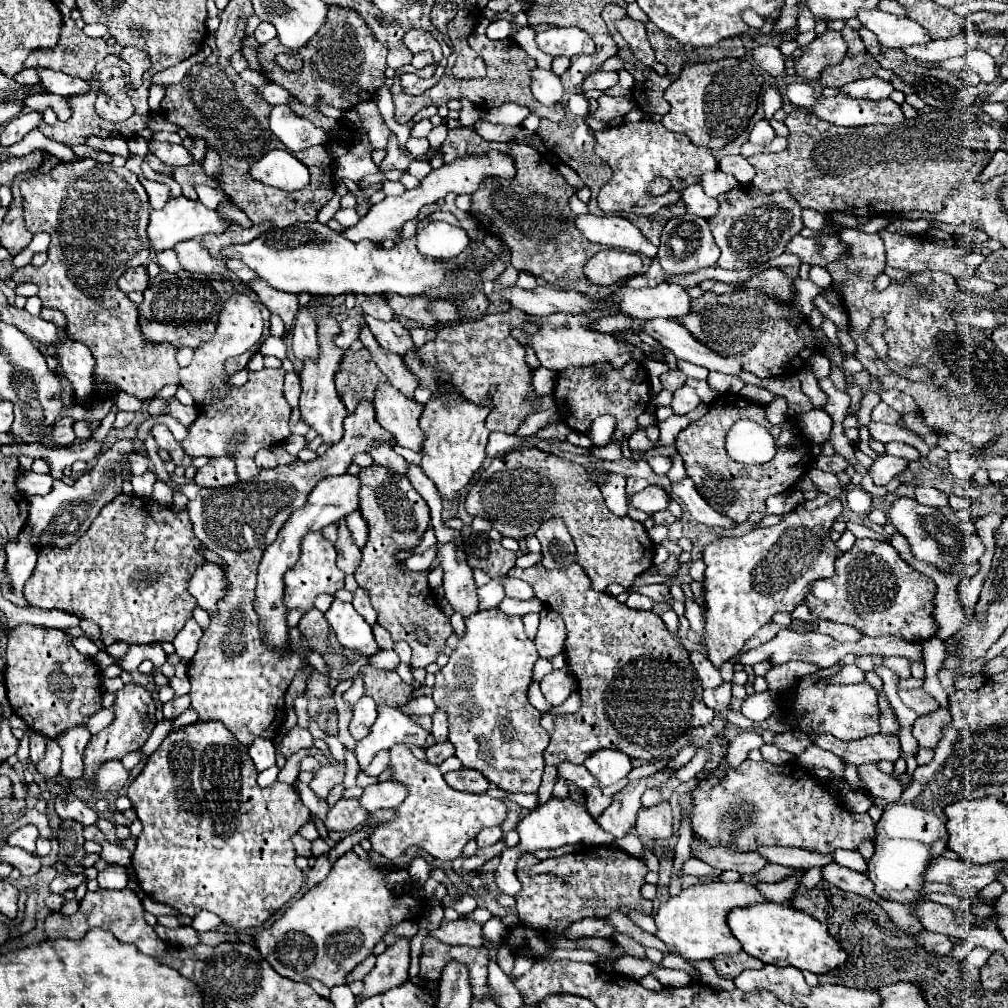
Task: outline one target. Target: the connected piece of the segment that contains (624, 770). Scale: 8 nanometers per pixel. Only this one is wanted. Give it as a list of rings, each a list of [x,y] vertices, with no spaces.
[[[601,749],[593,753],[593,757],[589,757],[583,765],[599,781],[601,789],[621,781],[631,771],[631,759],[625,753],[613,749]]]

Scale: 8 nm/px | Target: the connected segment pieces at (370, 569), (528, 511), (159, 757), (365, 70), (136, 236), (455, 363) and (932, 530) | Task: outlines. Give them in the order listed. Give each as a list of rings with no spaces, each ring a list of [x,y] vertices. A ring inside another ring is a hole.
[[[375,463],[371,467],[361,469],[359,481],[359,511],[369,525],[369,541],[363,547],[363,559],[359,569],[355,571],[355,581],[361,589],[369,593],[371,607],[377,611],[377,623],[391,633],[393,641],[407,641],[411,645],[411,665],[427,667],[429,663],[435,663],[437,653],[445,649],[445,641],[451,635],[451,623],[449,617],[445,617],[441,609],[437,609],[435,597],[431,597],[429,593],[431,589],[425,577],[427,571],[413,573],[409,569],[397,569],[395,553],[399,549],[411,549],[419,543],[431,521],[429,507],[407,477],[395,475],[383,465]],[[419,629],[423,629],[429,635],[427,645],[419,643]]]
[[[535,447],[515,449],[491,459],[469,489],[465,511],[471,517],[491,521],[493,529],[503,537],[517,541],[535,535],[541,521],[561,517],[577,547],[577,563],[589,575],[595,591],[605,591],[611,583],[631,587],[635,577],[653,565],[655,545],[645,527],[631,517],[613,515],[607,509],[599,487],[585,475],[581,465],[543,453]]]
[[[203,721],[203,723],[193,723],[187,727],[181,727],[179,731],[171,731],[163,743],[159,745],[159,749],[145,761],[143,771],[131,781],[129,789],[127,789],[129,799],[133,801],[133,807],[137,811],[139,821],[143,823],[143,831],[137,839],[137,849],[133,851],[133,871],[137,875],[137,881],[141,885],[141,889],[157,903],[165,903],[171,905],[173,909],[177,909],[183,915],[195,917],[201,909],[207,909],[215,915],[219,915],[223,919],[225,925],[233,927],[233,929],[249,929],[249,927],[257,927],[261,923],[265,923],[277,909],[281,909],[289,899],[293,899],[301,885],[303,885],[303,873],[301,869],[295,865],[295,849],[291,843],[291,837],[309,821],[309,809],[301,803],[297,791],[293,785],[287,783],[279,783],[275,781],[269,787],[259,787],[257,785],[257,769],[251,761],[251,757],[247,755],[247,747],[241,745],[235,735],[221,723],[221,721]]]
[[[335,5],[329,7],[325,27],[297,53],[303,59],[303,69],[297,73],[283,73],[283,77],[277,73],[277,83],[295,95],[295,99],[303,105],[315,107],[315,103],[321,101],[339,109],[351,109],[361,101],[373,99],[373,95],[383,87],[387,47],[373,37],[363,17],[359,17],[353,9]]]
[[[81,159],[75,163],[59,163],[51,173],[41,177],[31,177],[21,183],[25,225],[29,231],[47,231],[51,235],[51,245],[47,249],[47,263],[43,267],[25,265],[17,269],[11,279],[23,283],[35,283],[39,287],[37,297],[43,307],[59,309],[67,317],[67,335],[73,341],[85,343],[95,357],[95,389],[97,399],[107,399],[117,391],[139,397],[141,401],[153,399],[157,391],[165,385],[179,385],[179,363],[175,359],[177,349],[169,343],[149,345],[137,325],[137,305],[119,291],[117,279],[127,271],[129,265],[145,265],[149,261],[149,241],[147,241],[147,221],[149,221],[149,197],[139,183],[137,175],[125,167],[115,167],[111,163],[99,163],[93,159]]]
[[[519,309],[505,313],[485,313],[481,319],[447,325],[437,331],[433,341],[427,341],[417,351],[405,353],[405,367],[419,379],[419,385],[427,387],[431,393],[441,393],[441,377],[437,373],[449,373],[451,379],[447,383],[455,387],[461,397],[475,405],[491,407],[487,419],[489,431],[515,433],[531,413],[539,411],[541,405],[539,395],[531,383],[533,369],[525,361],[525,349],[513,337],[509,337],[509,331],[519,325],[533,329],[533,325],[525,323],[525,313]]]
[[[899,497],[889,511],[889,521],[907,539],[907,543],[911,545],[911,553],[917,561],[925,561],[947,575],[959,573],[963,569],[979,569],[979,561],[985,553],[979,535],[963,533],[957,525],[945,519],[939,509],[919,505],[911,497]]]

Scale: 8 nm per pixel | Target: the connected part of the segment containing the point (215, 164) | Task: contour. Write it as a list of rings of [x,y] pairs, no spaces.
[[[209,151],[207,153],[207,157],[205,157],[205,161],[203,161],[203,169],[205,169],[205,173],[209,173],[209,175],[213,175],[213,173],[217,173],[219,171],[219,153],[217,151]]]

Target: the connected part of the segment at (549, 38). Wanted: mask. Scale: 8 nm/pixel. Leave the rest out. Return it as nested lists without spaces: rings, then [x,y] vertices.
[[[553,27],[553,29],[541,31],[541,33],[537,33],[535,41],[537,41],[537,47],[551,57],[561,57],[561,55],[573,57],[573,55],[581,55],[581,53],[585,53],[585,55],[595,53],[593,39],[577,27],[563,27],[563,29]]]

